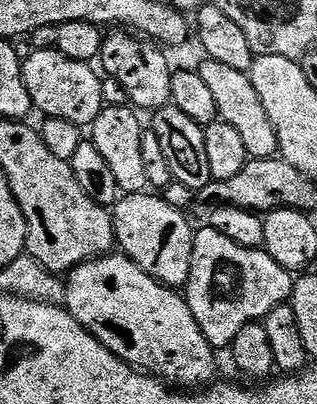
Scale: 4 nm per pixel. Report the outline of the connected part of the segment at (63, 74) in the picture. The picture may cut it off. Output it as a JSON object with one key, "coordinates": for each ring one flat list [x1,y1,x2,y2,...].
{"coordinates":[[32,49,29,57,23,58,24,66,24,82,26,83,26,91,32,100,32,108,38,114,44,117,57,117,58,119,66,119,70,123,81,127,91,126,94,119,100,117,100,112,106,108,103,99,103,80,101,74,89,62,75,61,74,59,66,59,66,55,62,55,55,49]]}

